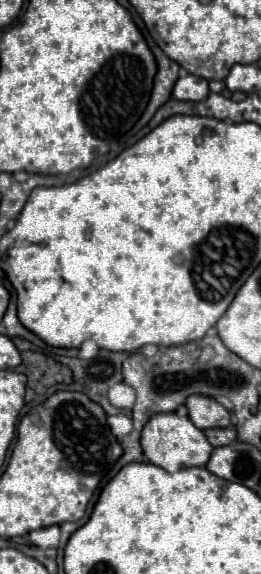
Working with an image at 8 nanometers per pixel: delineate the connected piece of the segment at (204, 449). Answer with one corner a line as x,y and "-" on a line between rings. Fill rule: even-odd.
156,414
148,420
142,430
142,448
148,462
164,468
166,472
176,472
190,466
206,466
212,454
212,444
200,428
192,424
190,418
180,418
178,414

